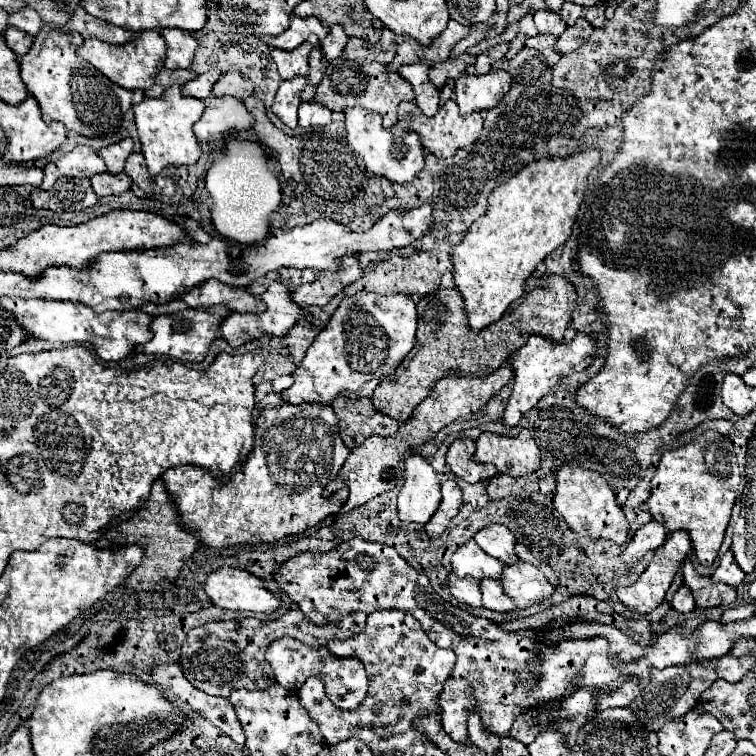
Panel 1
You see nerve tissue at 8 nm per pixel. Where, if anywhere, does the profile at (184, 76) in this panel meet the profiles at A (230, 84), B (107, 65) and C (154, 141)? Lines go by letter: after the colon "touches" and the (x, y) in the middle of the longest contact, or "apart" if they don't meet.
A: apart
B: touches (154, 79)
C: touches (163, 91)

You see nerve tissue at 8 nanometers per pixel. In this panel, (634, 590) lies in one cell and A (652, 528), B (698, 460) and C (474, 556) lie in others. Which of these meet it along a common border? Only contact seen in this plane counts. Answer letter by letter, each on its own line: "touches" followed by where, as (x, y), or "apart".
A: touches (661, 543)
B: touches (688, 537)
C: apart

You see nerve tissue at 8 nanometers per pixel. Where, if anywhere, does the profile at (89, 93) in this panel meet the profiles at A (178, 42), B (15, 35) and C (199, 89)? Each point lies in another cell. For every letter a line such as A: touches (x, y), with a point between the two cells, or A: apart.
A: apart
B: touches (30, 47)
C: apart

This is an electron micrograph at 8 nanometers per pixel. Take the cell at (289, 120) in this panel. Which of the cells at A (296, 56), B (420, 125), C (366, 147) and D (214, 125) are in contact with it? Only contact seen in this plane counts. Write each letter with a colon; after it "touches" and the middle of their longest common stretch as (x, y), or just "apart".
A: touches (294, 76)
B: apart
C: apart
D: apart

